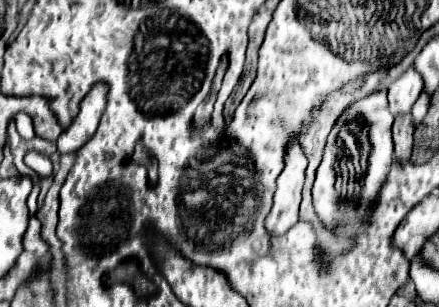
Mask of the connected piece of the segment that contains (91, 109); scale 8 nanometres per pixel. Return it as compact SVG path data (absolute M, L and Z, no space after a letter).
M95 85L93 91L83 99L77 119L57 139L59 155L77 153L93 137L103 111L105 111L105 87Z

